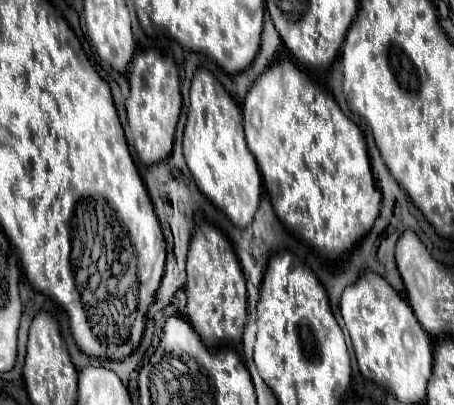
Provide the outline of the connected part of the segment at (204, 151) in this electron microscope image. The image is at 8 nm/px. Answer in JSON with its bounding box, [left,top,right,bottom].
[183,68,263,228]

